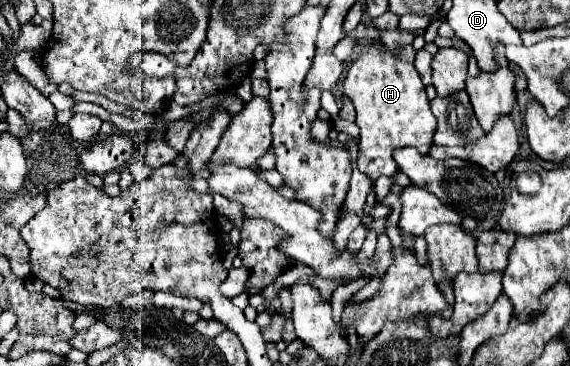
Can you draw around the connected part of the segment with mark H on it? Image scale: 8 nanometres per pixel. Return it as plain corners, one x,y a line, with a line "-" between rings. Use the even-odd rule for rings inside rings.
371,42
363,48
359,58
349,64
347,76
343,78
343,90
353,100
357,112
359,134
359,156
357,168
371,180
379,176
393,176
397,172
395,160
391,156
397,146
415,146
419,152
427,152
433,142
435,116
429,110
429,98
421,76
417,74
413,60
415,48
399,46
397,52
383,50
381,44

